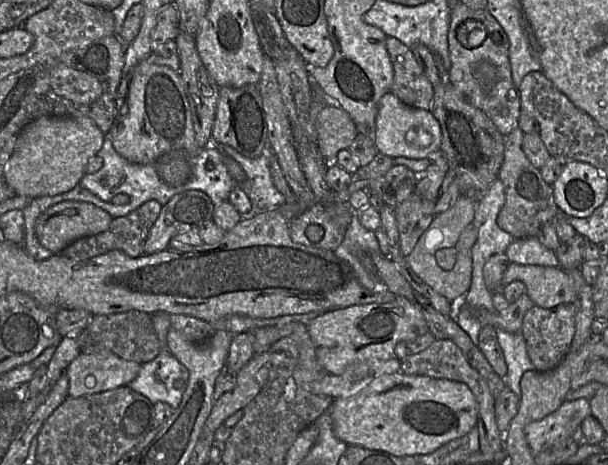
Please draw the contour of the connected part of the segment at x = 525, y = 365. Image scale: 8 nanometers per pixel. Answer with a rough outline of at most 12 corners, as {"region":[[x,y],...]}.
{"region":[[497,330],[505,383],[520,400],[521,377],[535,369],[521,333]]}

